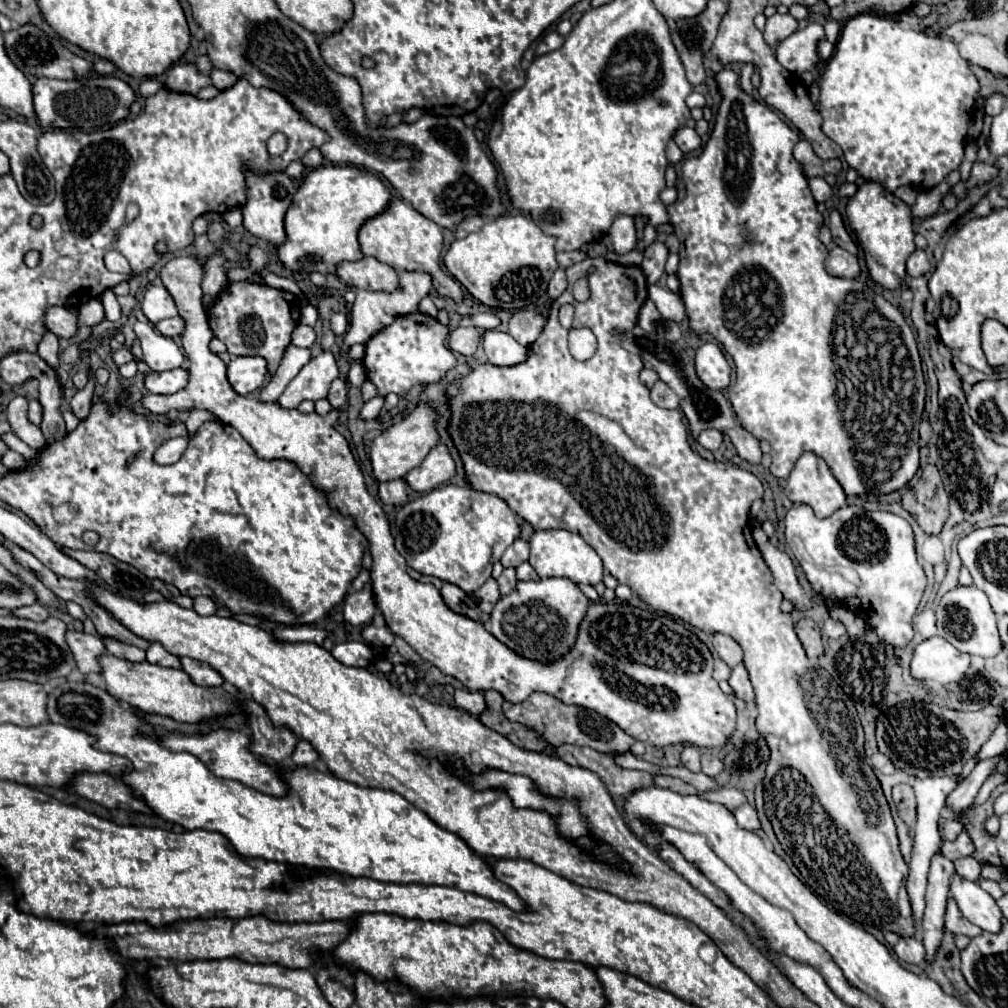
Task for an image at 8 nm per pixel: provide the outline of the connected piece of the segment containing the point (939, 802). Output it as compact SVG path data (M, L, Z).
M928 777L928 779L916 779L914 781L914 793L918 801L918 823L914 827L914 847L912 847L912 861L910 861L910 873L906 881L908 889L908 899L912 905L912 915L916 927L922 925L922 915L924 915L924 895L926 895L926 879L928 879L928 869L930 869L930 859L942 849L942 837L938 833L938 819L940 811L944 807L946 795L956 787L958 777Z

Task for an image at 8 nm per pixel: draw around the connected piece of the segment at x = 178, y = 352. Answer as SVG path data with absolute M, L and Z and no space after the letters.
M142 321L134 323L134 333L142 345L144 361L152 371L168 371L182 367L184 353L170 337L158 335L150 323Z

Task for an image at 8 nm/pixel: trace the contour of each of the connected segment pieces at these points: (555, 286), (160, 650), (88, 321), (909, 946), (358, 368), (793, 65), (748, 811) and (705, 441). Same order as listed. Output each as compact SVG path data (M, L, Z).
M558 269L554 273L554 277L550 279L550 285L548 285L548 297L550 299L556 299L558 295L562 295L566 291L566 275L564 275L564 269Z
M152 643L150 649L146 651L146 661L148 663L154 663L154 665L162 665L162 667L174 667L174 669L180 669L182 663L180 663L180 657L166 651L160 643Z
M90 299L84 305L80 305L78 313L78 325L80 327L94 327L104 319L104 307L98 299Z
M908 937L908 939L900 939L894 945L894 953L906 961L906 963L914 963L914 965L924 965L926 959L926 949L922 945L922 941L918 937Z
M354 361L352 367L350 367L350 373L348 373L348 379L352 385L360 387L366 379L366 369L364 369L364 363L362 361Z
M808 25L804 29L798 29L794 35L786 37L782 43L778 43L776 59L792 73L804 73L812 71L816 63L820 61L816 53L818 39L824 37L824 29L820 25Z
M750 803L740 805L740 807L734 811L734 817L736 817L736 821L738 821L738 825L740 825L742 829L750 829L750 831L758 831L758 829L760 829L760 821L758 821L756 809L754 809Z
M706 429L698 435L696 439L702 447L706 447L708 451L716 451L720 445L722 445L722 433L716 431L716 429Z

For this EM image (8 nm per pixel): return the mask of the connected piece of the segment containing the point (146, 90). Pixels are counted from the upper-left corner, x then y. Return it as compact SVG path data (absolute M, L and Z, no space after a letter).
M146 79L146 81L140 83L140 95L142 95L142 97L156 95L160 89L162 89L162 85L160 85L160 81L156 81L156 79Z

